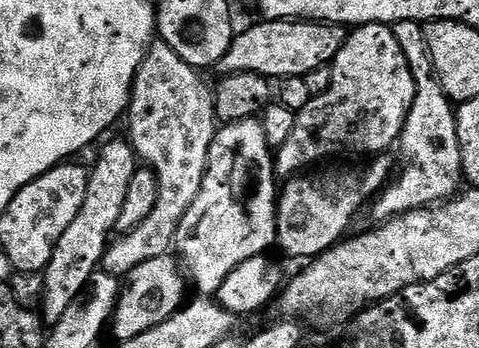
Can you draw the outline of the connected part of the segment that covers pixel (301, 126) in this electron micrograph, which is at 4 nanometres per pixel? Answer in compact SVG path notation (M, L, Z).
M373 22L372 24L364 24L363 26L353 27L353 29L351 29L349 31L349 33L347 33L346 43L344 44L344 48L340 48L340 52L335 56L333 63L330 66L330 87L328 87L324 91L324 93L322 93L322 94L313 95L313 97L311 97L310 103L308 103L308 105L306 105L303 108L303 110L299 110L299 111L297 111L297 113L295 113L293 115L292 125L291 125L288 133L285 135L285 137L283 137L283 138L286 138L286 137L287 138L283 140L282 147L280 147L279 150L277 147L277 150L276 150L276 174L277 174L277 177L279 179L282 179L282 180L289 180L289 179L295 177L295 175L297 175L299 172L306 172L306 171L309 171L311 168L314 168L314 167L309 168L309 166L314 166L317 164L317 162L324 161L325 158L334 158L337 156L337 154L370 154L369 156L385 155L387 153L386 149L388 149L389 146L391 149L391 147L393 147L395 145L395 143L397 143L398 139L401 138L402 125L404 125L405 122L407 122L406 117L408 116L408 112L412 108L412 100L416 96L416 80L412 76L412 68L408 68L408 60L406 59L406 55L407 55L407 51L400 44L400 40L396 40L396 36L394 35L393 29L391 29L391 27L389 25L387 25L387 23L385 23L385 22Z

